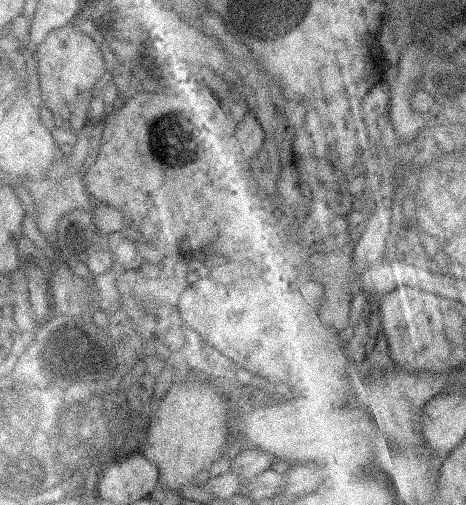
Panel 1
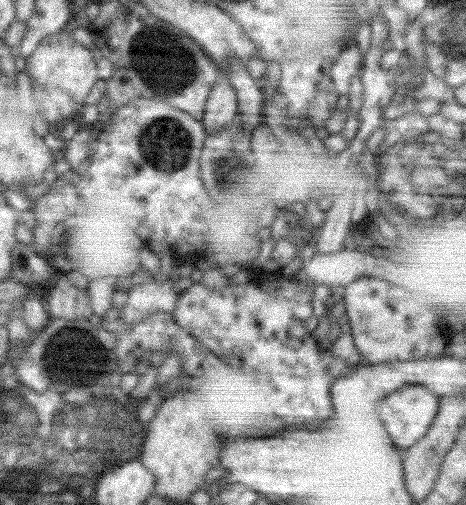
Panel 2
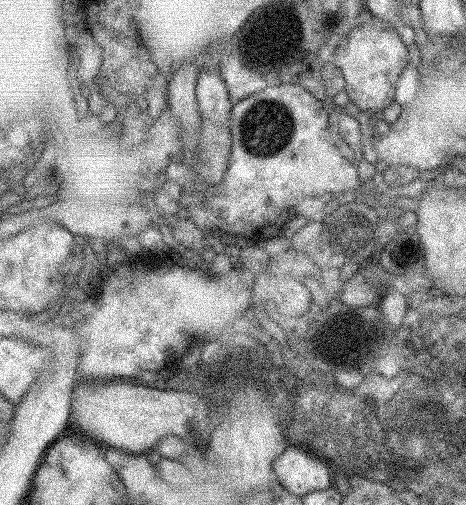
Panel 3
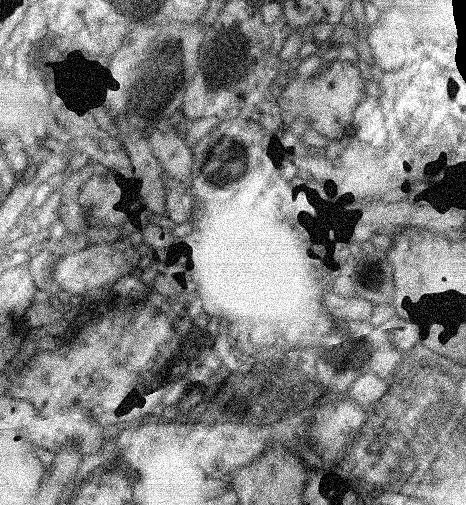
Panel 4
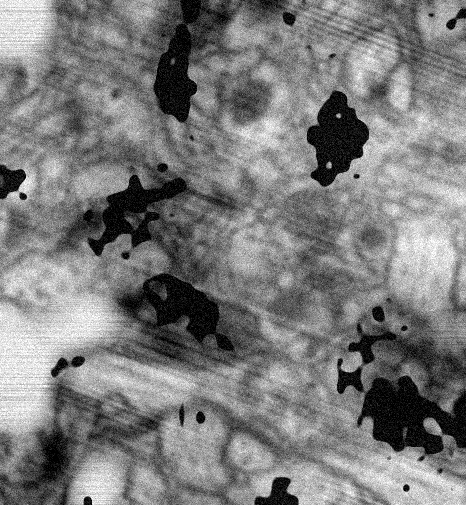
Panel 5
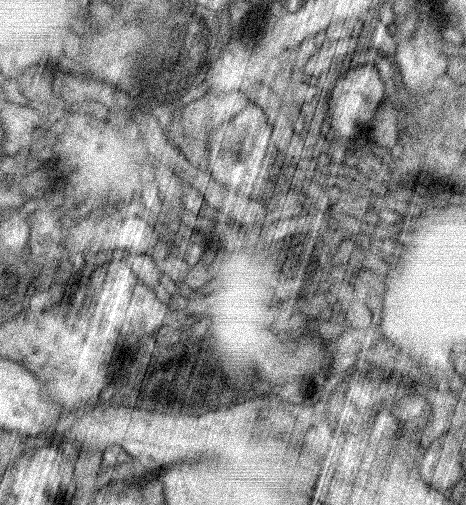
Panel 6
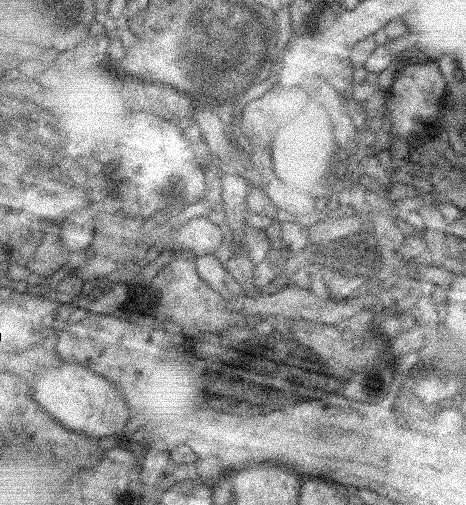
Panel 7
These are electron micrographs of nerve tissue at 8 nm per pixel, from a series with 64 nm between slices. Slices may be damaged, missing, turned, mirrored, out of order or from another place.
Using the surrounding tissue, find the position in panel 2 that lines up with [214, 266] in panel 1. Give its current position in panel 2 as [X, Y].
[208, 271]

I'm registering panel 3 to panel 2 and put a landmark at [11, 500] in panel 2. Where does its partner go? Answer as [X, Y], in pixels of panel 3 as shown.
[415, 487]

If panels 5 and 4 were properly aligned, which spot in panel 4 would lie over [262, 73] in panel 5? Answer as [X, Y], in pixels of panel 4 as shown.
[232, 133]

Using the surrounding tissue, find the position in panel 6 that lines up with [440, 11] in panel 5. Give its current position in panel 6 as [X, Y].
[421, 46]

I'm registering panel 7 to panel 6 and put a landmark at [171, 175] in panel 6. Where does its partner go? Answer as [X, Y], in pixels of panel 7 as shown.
[234, 174]

